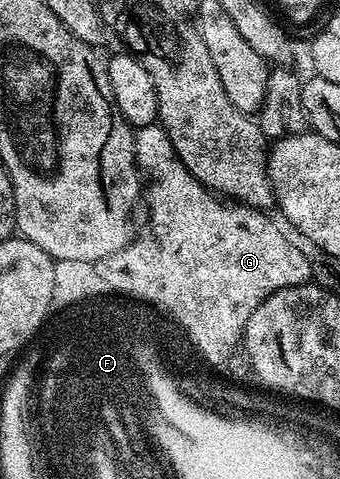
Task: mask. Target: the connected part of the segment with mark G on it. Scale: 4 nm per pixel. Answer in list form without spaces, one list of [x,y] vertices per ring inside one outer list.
[[[154,122],[148,124],[146,128],[136,129],[133,134],[133,145],[135,146],[137,166],[148,177],[147,187],[143,192],[143,200],[144,203],[149,203],[147,205],[147,211],[153,215],[153,228],[157,228],[157,240],[161,240],[161,252],[165,252],[165,272],[157,272],[156,298],[165,300],[165,304],[169,304],[169,314],[175,314],[180,316],[181,320],[184,320],[184,323],[188,325],[186,332],[193,332],[193,336],[197,336],[197,343],[201,344],[201,351],[205,352],[206,356],[209,356],[210,359],[215,358],[217,360],[228,361],[235,353],[239,338],[245,335],[245,327],[251,318],[251,314],[255,314],[255,310],[261,304],[259,298],[267,299],[271,295],[271,290],[275,290],[275,282],[279,282],[284,288],[289,288],[289,282],[303,284],[303,278],[311,278],[307,275],[307,268],[311,268],[311,266],[305,266],[303,264],[303,258],[307,254],[299,254],[299,250],[293,254],[293,250],[289,250],[289,248],[296,246],[298,241],[290,237],[285,237],[286,229],[280,223],[277,225],[269,217],[269,214],[266,214],[262,209],[248,208],[246,204],[238,204],[236,202],[224,202],[214,195],[214,193],[210,192],[209,189],[204,188],[189,173],[187,166],[183,166],[183,162],[177,157],[175,150],[171,146],[171,138],[166,134],[165,129],[161,127],[160,123]]]

